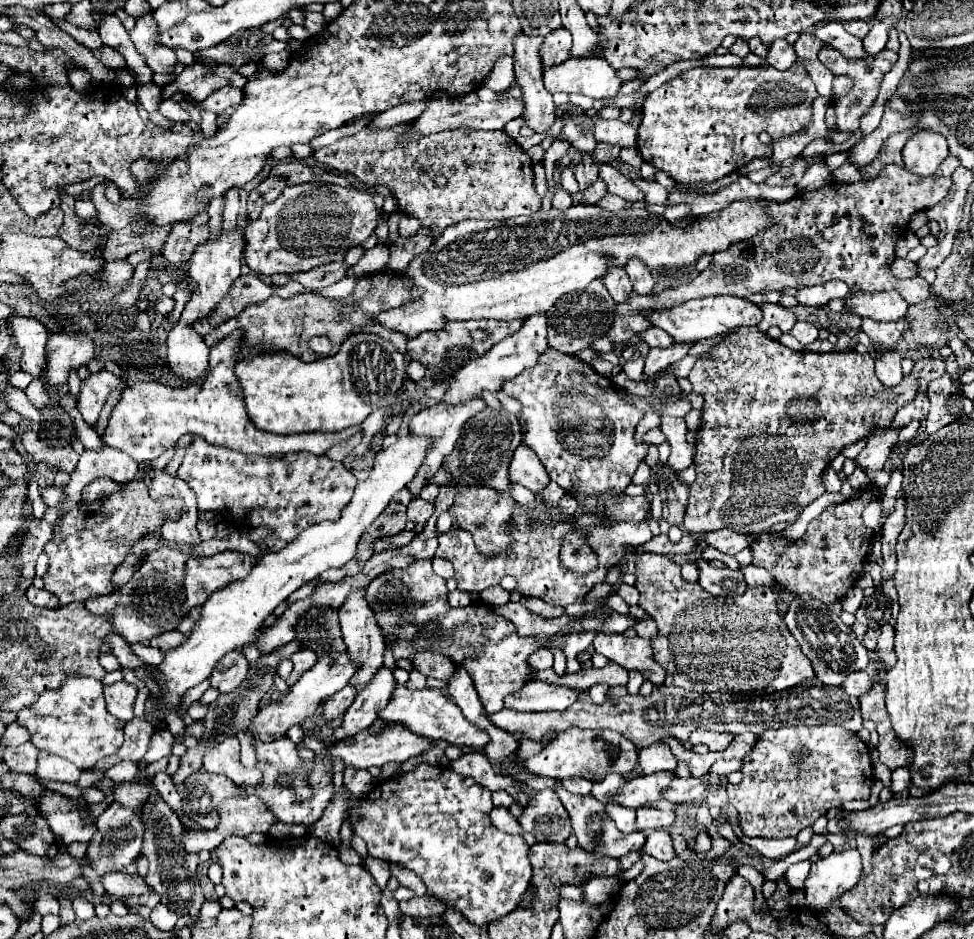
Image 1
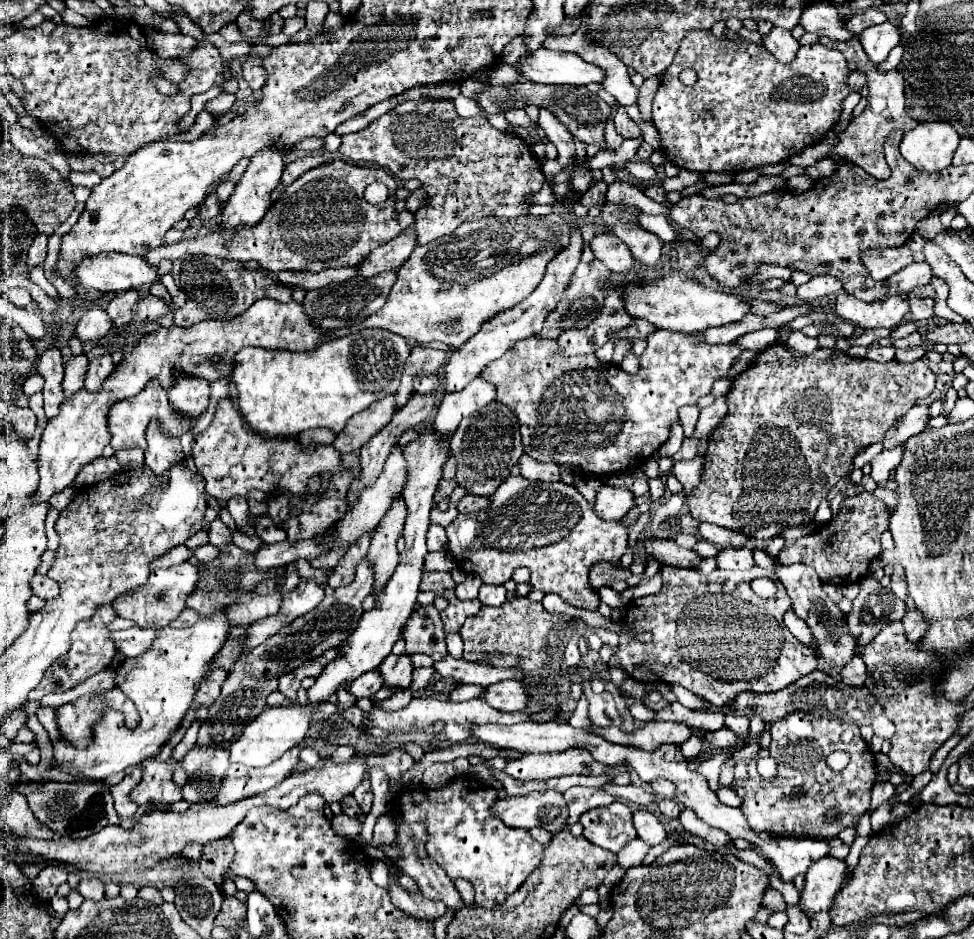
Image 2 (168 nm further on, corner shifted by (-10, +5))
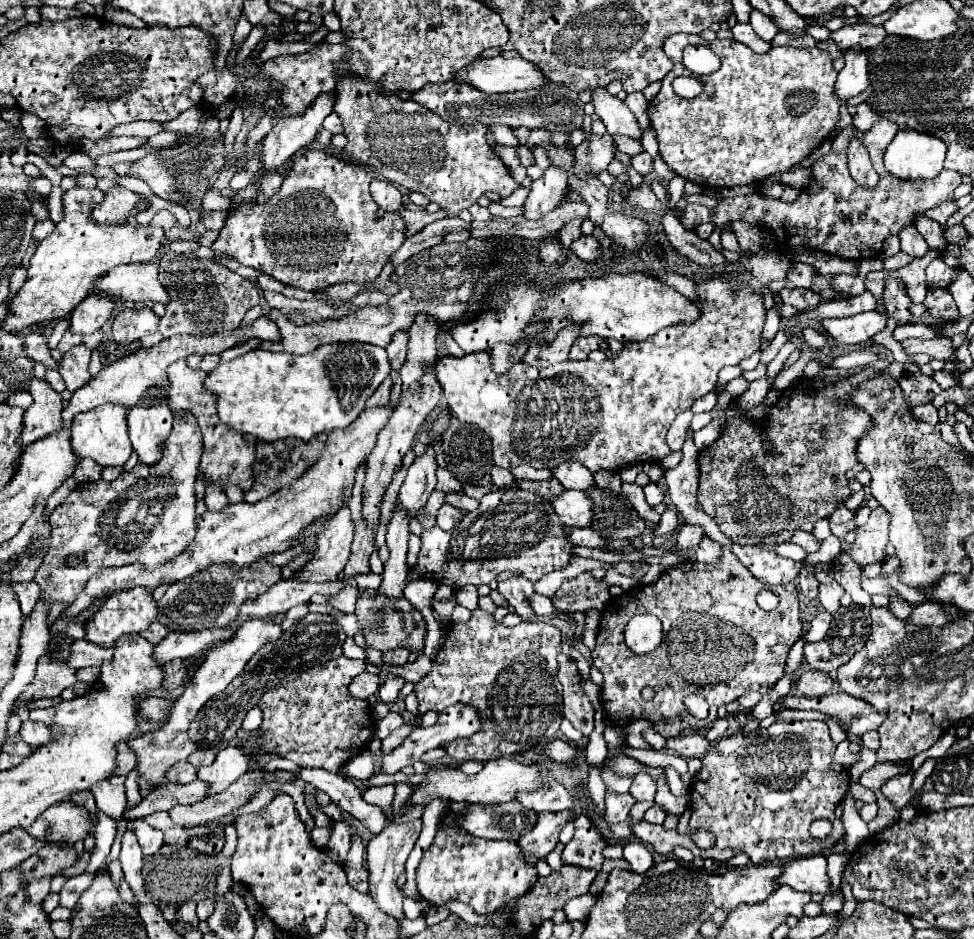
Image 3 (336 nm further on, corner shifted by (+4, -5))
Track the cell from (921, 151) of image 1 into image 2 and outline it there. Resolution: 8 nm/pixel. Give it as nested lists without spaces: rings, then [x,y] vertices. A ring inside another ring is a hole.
[[[920,122],[916,128],[904,134],[900,142],[900,154],[916,170],[938,172],[950,166],[954,150],[958,148],[958,132],[946,122]]]

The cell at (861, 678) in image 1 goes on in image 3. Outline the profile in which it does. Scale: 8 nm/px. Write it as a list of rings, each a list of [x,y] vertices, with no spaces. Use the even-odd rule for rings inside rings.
[[[806,670],[796,680],[796,688],[798,688],[800,696],[826,696],[834,690],[834,682],[828,674],[822,674],[816,670]]]

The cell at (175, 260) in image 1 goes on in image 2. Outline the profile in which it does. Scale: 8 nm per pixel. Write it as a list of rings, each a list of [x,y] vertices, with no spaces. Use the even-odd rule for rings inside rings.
[[[212,192],[212,194],[206,198],[206,204],[202,206],[198,218],[200,218],[200,220],[212,220],[214,216],[220,214],[220,210],[222,210],[222,206],[220,206],[220,198],[218,198],[216,192]]]

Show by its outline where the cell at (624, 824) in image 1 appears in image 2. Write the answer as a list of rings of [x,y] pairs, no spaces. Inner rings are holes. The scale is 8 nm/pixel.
[[[648,810],[634,812],[634,828],[638,832],[638,838],[642,838],[650,846],[656,846],[656,844],[664,842],[666,836],[668,836],[662,822],[658,820],[658,816],[648,812]]]

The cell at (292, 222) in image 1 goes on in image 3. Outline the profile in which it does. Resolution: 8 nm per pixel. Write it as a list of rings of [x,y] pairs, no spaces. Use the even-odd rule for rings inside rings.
[[[308,150],[298,156],[282,182],[280,192],[266,204],[242,204],[236,208],[218,240],[212,244],[214,260],[220,262],[222,256],[238,260],[242,266],[260,270],[278,282],[302,290],[324,290],[342,282],[372,282],[384,268],[390,254],[394,254],[404,242],[404,220],[396,212],[382,210],[370,196],[370,174],[354,164],[338,160],[322,150]]]

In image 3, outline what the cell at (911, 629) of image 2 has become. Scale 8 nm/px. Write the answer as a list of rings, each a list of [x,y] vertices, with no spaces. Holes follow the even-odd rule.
[[[922,602],[912,610],[906,622],[916,624],[916,626],[944,626],[948,620],[946,620],[946,614],[938,608],[938,604]]]

